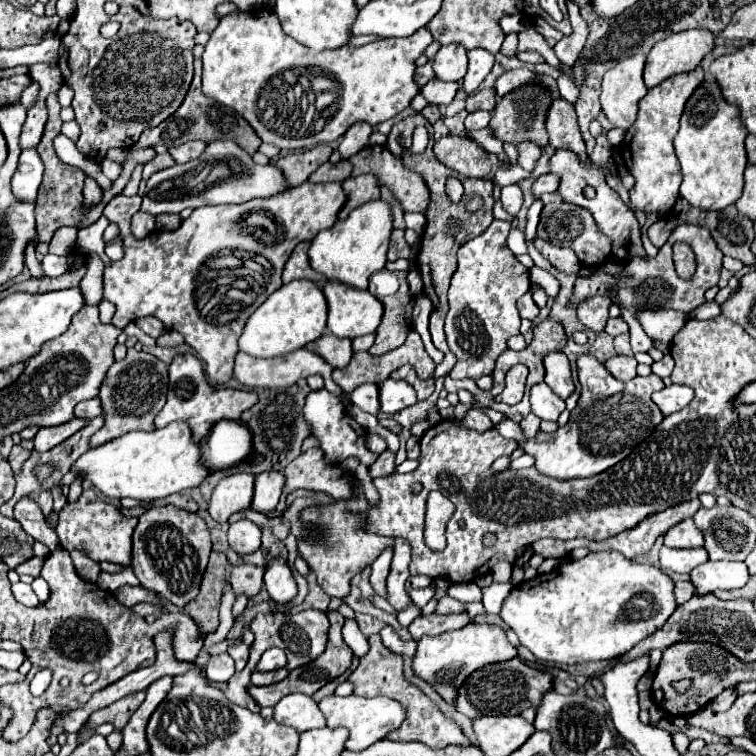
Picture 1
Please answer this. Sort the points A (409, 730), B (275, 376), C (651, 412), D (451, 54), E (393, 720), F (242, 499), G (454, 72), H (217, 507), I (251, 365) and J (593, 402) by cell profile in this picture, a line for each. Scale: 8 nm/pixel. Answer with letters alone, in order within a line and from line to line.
A
B I
C J
D G
E
F H

